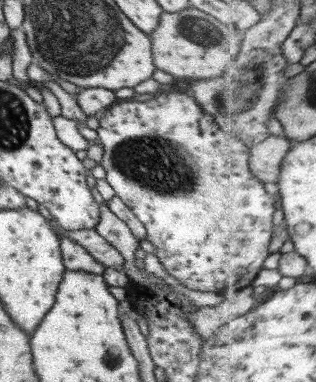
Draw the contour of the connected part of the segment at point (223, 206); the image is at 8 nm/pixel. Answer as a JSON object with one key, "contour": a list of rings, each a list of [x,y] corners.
{"contour":[[[183,93],[156,94],[153,99],[143,103],[131,99],[117,101],[109,111],[98,118],[98,122],[99,125],[95,129],[97,134],[95,142],[100,143],[103,149],[99,164],[105,169],[105,181],[112,187],[115,196],[129,207],[131,213],[142,223],[147,233],[144,239],[155,249],[154,255],[163,265],[163,271],[193,291],[211,291],[222,295],[226,292],[241,291],[251,286],[257,275],[263,270],[265,259],[271,255],[269,245],[271,245],[271,237],[273,237],[273,215],[275,215],[275,197],[265,191],[265,185],[251,170],[249,163],[251,147],[235,133],[227,135],[218,128],[213,117],[206,114],[195,103],[195,99],[189,95],[183,95]]]}

